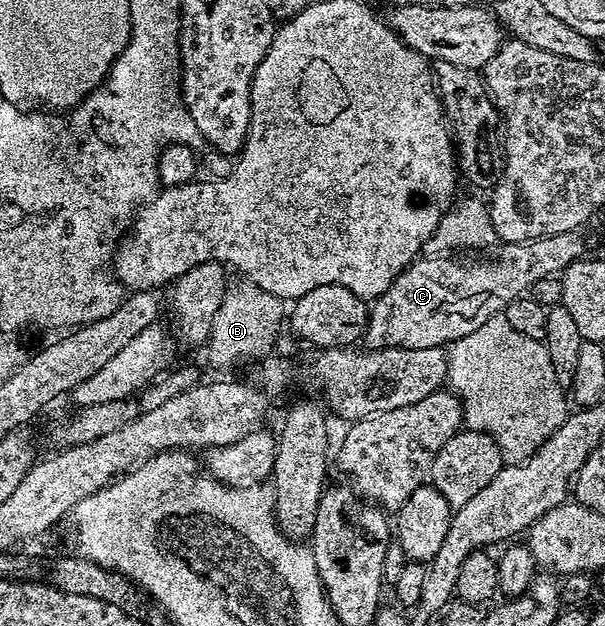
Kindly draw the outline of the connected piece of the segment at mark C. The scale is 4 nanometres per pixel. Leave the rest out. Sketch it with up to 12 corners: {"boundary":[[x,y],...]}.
{"boundary":[[579,230],[496,262],[420,256],[367,311],[372,350],[446,347],[584,257]]}

